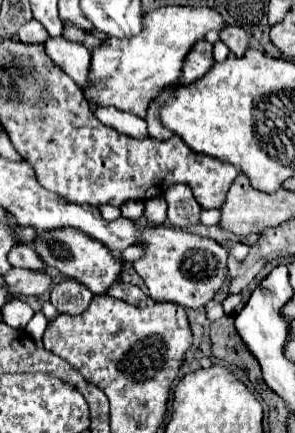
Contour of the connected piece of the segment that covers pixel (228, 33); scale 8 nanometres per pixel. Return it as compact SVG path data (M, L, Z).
M242 26L224 28L220 32L220 38L236 56L244 56L244 52L250 48L250 32Z

